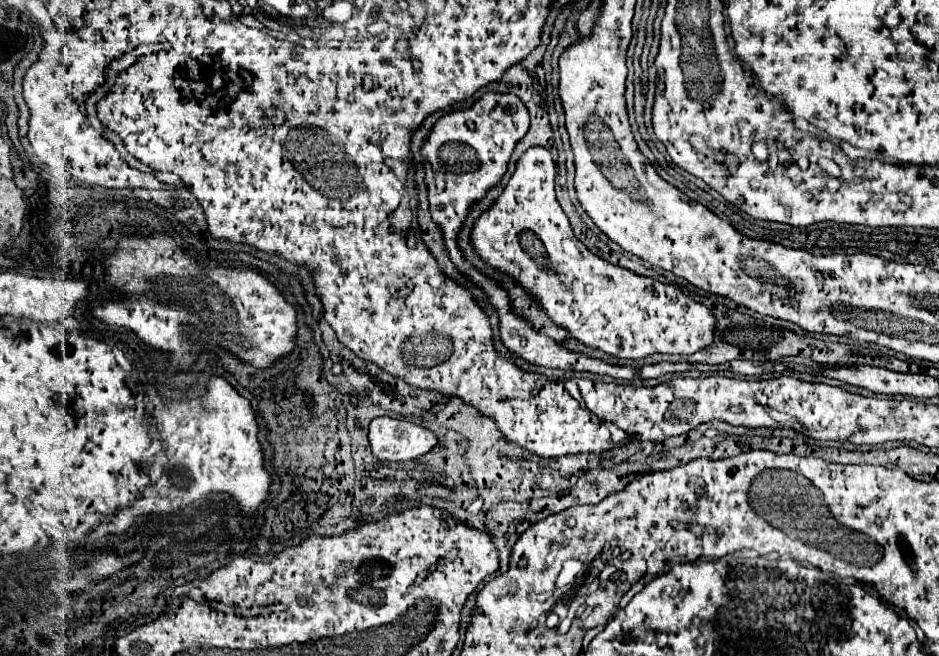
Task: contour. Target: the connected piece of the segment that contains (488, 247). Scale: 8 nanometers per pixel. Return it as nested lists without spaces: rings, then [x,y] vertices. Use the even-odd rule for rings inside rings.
[[[531,148],[519,160],[515,174],[511,176],[507,188],[493,204],[493,208],[475,222],[471,240],[477,254],[489,262],[493,268],[509,274],[517,280],[531,296],[539,300],[541,310],[561,328],[565,328],[571,336],[581,340],[585,346],[599,348],[607,354],[619,358],[645,358],[655,352],[659,354],[693,354],[701,348],[707,348],[713,342],[713,328],[715,316],[703,304],[695,302],[693,298],[685,296],[679,288],[661,284],[653,278],[637,276],[627,268],[609,264],[599,256],[591,254],[575,236],[569,226],[569,220],[555,198],[555,164],[551,160],[549,150],[545,148]],[[531,232],[541,244],[545,254],[531,256],[521,246],[521,234]]]

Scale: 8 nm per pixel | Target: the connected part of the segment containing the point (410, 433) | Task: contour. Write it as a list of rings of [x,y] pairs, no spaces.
[[[389,416],[375,418],[369,426],[369,442],[379,460],[415,460],[437,446],[437,434],[415,422]]]

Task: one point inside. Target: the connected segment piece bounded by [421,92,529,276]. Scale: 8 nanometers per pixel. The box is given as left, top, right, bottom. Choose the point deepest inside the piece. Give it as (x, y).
(469, 150)

